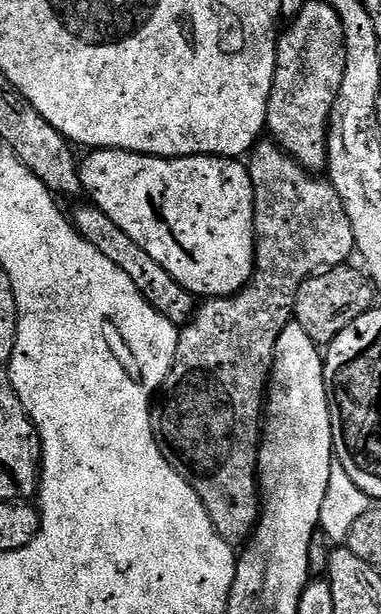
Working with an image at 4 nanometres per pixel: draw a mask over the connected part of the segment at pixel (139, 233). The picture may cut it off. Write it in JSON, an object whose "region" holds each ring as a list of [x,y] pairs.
{"region":[[[92,150],[89,155],[85,162],[83,159],[79,163],[78,169],[83,193],[85,195],[88,193],[92,197],[89,198],[91,205],[106,212],[106,216],[114,220],[114,224],[118,224],[118,228],[122,228],[122,232],[126,232],[126,236],[130,236],[130,240],[138,244],[138,248],[146,248],[146,253],[154,260],[158,260],[158,264],[162,264],[162,268],[166,268],[166,272],[170,272],[170,276],[174,276],[174,280],[182,288],[186,288],[192,295],[204,300],[228,298],[231,294],[237,294],[246,283],[252,281],[253,270],[256,267],[255,200],[248,168],[243,161],[215,156],[153,158],[151,154],[131,154],[128,150]]]}

